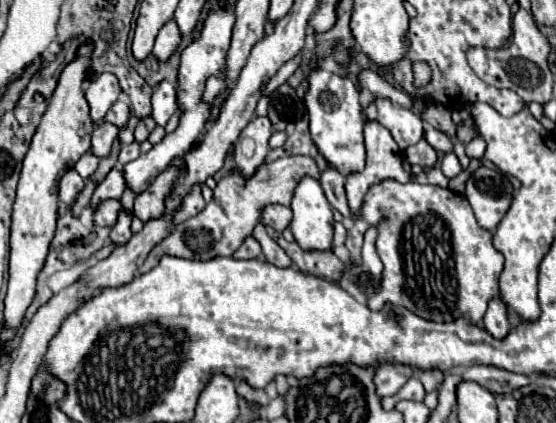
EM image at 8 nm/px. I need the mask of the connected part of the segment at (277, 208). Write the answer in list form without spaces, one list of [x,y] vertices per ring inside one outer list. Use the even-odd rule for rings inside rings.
[[[268,205],[262,211],[262,223],[276,229],[276,231],[284,231],[292,221],[292,209],[284,207],[284,205]]]

